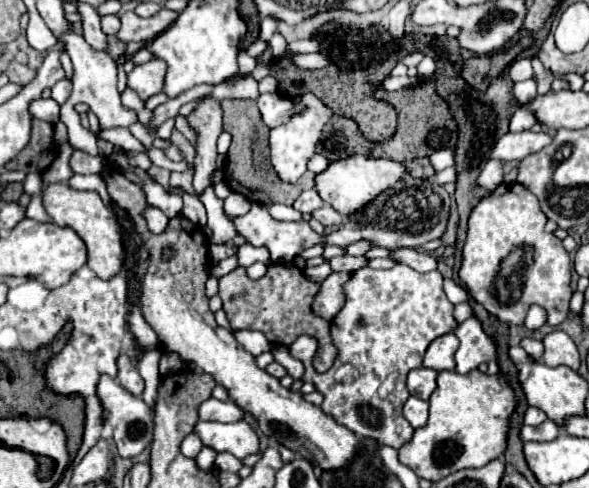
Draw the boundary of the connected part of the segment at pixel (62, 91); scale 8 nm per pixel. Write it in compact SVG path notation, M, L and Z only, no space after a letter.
M65 78L65 86L53 86L53 94L51 94L51 98L57 100L59 104L65 104L67 98L69 98L69 92L71 92L71 80Z

